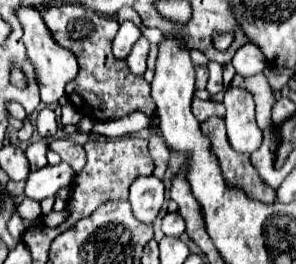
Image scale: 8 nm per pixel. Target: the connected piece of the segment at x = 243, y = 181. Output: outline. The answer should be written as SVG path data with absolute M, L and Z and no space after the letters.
M211 117L209 121L203 121L201 129L211 139L211 147L213 147L215 157L219 159L225 181L229 185L237 185L253 199L259 199L263 203L273 203L277 197L275 189L259 177L259 173L255 171L255 167L249 161L249 155L237 153L229 145L227 135L225 135L223 117Z

